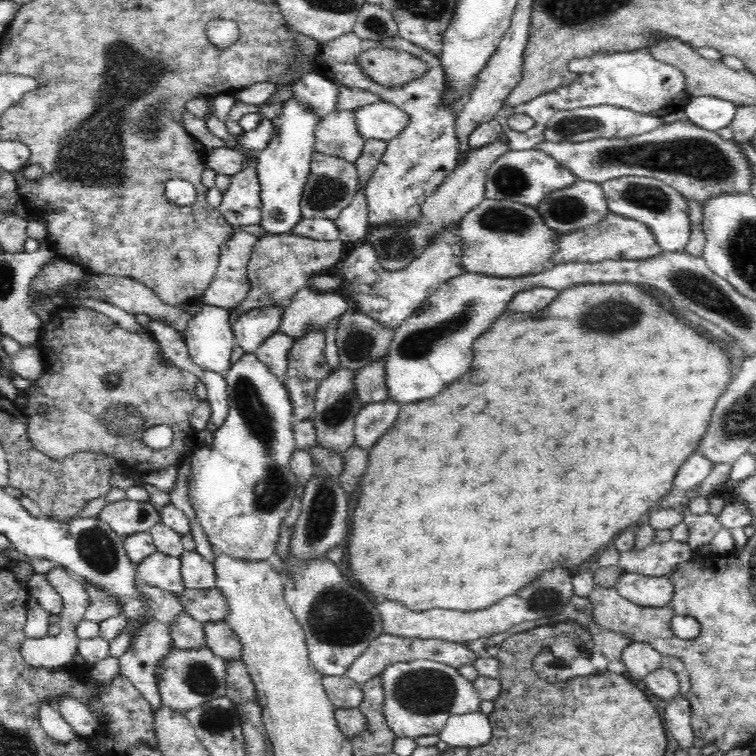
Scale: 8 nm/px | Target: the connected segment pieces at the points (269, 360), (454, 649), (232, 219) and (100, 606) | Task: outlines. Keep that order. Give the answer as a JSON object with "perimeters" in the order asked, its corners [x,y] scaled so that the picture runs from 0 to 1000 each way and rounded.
{"perimeters":[[[[369,438],[362,444],[352,447],[347,458],[343,458],[337,464],[341,475],[354,485],[362,497],[373,504],[378,499],[382,468],[388,458],[389,448]]],[[[508,839],[497,844],[497,848],[489,852],[488,860],[484,860],[472,876],[460,886],[458,894],[468,899],[474,906],[489,901],[495,894],[504,893],[511,884],[529,876],[549,876],[550,873],[569,873],[586,877],[590,881],[601,881],[601,885],[608,885],[615,880],[626,880],[632,868],[614,851],[590,849],[583,845],[565,845],[545,843],[526,843],[517,839]]],[[[323,196],[321,201],[325,201],[325,217],[317,228],[304,234],[304,247],[288,272],[295,291],[310,302],[339,299],[345,292],[345,242],[341,234],[344,200]]],[[[114,766],[108,767],[108,772],[119,791],[110,820],[132,824],[165,810],[165,802],[160,798],[156,786],[138,782],[132,774]]]]}

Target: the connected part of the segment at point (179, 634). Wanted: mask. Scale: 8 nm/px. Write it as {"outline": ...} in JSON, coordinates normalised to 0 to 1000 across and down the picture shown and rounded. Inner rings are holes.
{"outline":[[[245,808],[238,810],[222,828],[229,845],[229,856],[254,860],[254,857],[272,853],[270,824],[258,820]]]}

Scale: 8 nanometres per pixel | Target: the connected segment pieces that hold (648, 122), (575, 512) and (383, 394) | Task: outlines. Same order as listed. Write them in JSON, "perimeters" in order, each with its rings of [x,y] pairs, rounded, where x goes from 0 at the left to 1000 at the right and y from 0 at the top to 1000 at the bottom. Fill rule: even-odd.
{"perimeters":[[[[776,140],[762,146],[741,146],[726,160],[721,185],[733,188],[772,188],[788,183],[836,183],[868,172],[876,167],[876,156],[847,151],[819,140]]],[[[811,373],[811,374],[770,374],[761,376],[739,385],[739,390],[728,401],[725,407],[706,411],[701,418],[698,414],[685,411],[667,411],[643,442],[632,446],[632,452],[627,454],[627,481],[622,487],[622,492],[616,492],[611,500],[606,500],[603,505],[598,505],[595,511],[590,511],[585,516],[585,521],[579,521],[577,526],[569,526],[563,532],[548,532],[548,537],[532,536],[529,540],[529,550],[526,558],[519,563],[519,569],[511,574],[511,579],[505,579],[505,585],[500,585],[500,590],[495,590],[489,595],[489,614],[487,622],[479,632],[479,640],[489,640],[489,643],[479,643],[479,653],[475,655],[474,668],[468,675],[466,693],[466,712],[463,712],[463,725],[460,725],[460,735],[463,735],[463,749],[466,749],[466,759],[468,765],[474,765],[487,780],[492,780],[492,786],[505,786],[516,794],[529,794],[545,807],[563,807],[563,804],[589,803],[595,807],[638,807],[643,802],[660,796],[669,787],[677,786],[688,780],[693,772],[704,770],[717,754],[722,751],[733,751],[733,749],[757,749],[757,746],[778,746],[778,739],[786,735],[794,725],[800,725],[810,718],[813,712],[828,698],[840,698],[848,692],[857,679],[868,673],[869,664],[873,664],[878,656],[892,648],[892,632],[897,627],[897,622],[902,619],[902,614],[921,598],[921,593],[926,590],[926,585],[931,582],[934,571],[939,566],[942,558],[942,548],[950,529],[962,519],[963,511],[968,508],[972,491],[975,487],[966,474],[966,468],[960,463],[955,463],[955,458],[950,458],[944,450],[937,450],[937,444],[926,442],[921,434],[910,431],[907,426],[902,426],[899,421],[894,421],[889,413],[884,413],[865,392],[860,384],[849,381],[849,376],[837,373]]],[[[509,475],[471,489],[467,497],[470,526],[479,537],[515,529],[508,492]]]]}

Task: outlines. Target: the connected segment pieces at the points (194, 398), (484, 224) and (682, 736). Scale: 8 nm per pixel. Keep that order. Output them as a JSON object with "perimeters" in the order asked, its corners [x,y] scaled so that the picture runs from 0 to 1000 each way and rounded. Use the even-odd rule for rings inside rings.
{"perimeters":[[[[79,405],[58,427],[50,459],[58,467],[62,484],[50,500],[50,508],[34,517],[41,532],[30,542],[40,552],[40,583],[58,601],[81,607],[98,597],[131,598],[161,610],[171,624],[190,627],[218,616],[235,616],[266,577],[251,557],[253,548],[266,532],[259,521],[263,500],[250,489],[233,484],[217,468],[217,462],[196,433],[185,430],[180,438],[167,437],[126,406]],[[209,562],[228,566],[229,586],[225,593],[206,595],[190,583],[190,571]]],[[[640,263],[604,296],[614,361],[644,366],[688,366],[725,353],[735,307],[725,302],[702,272],[675,265]]],[[[894,919],[885,926],[878,943],[878,960],[897,980],[897,991],[909,995],[915,987],[918,971],[914,962],[915,935],[907,919]]]]}

